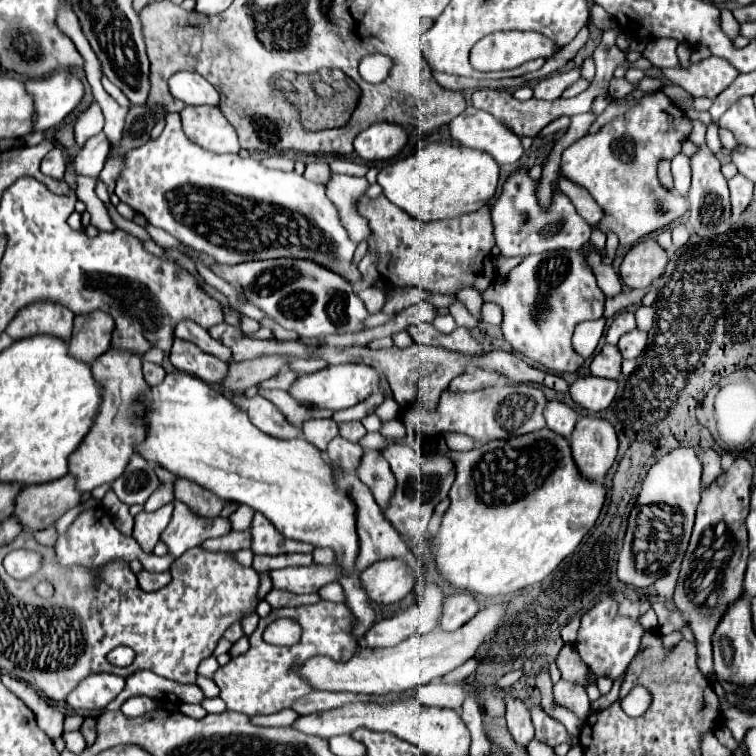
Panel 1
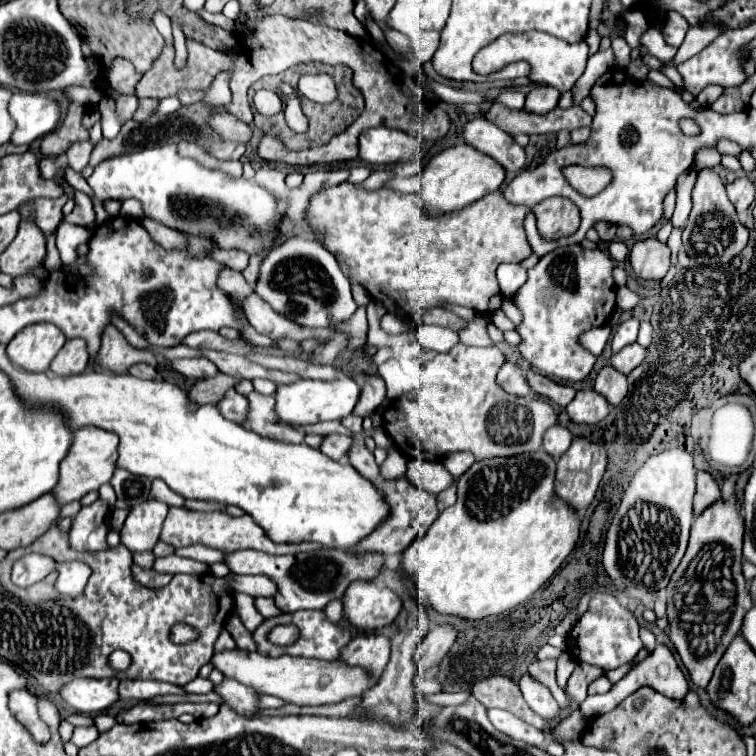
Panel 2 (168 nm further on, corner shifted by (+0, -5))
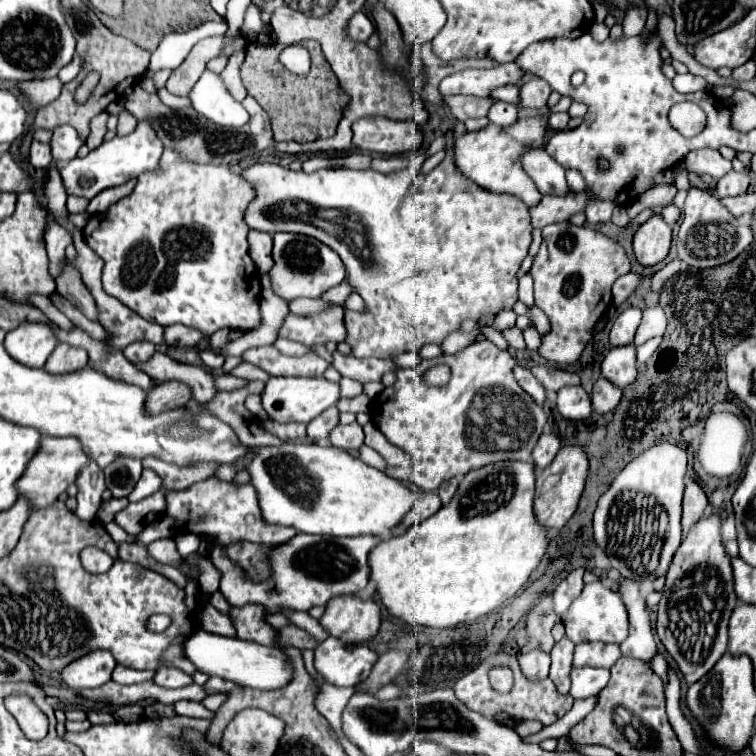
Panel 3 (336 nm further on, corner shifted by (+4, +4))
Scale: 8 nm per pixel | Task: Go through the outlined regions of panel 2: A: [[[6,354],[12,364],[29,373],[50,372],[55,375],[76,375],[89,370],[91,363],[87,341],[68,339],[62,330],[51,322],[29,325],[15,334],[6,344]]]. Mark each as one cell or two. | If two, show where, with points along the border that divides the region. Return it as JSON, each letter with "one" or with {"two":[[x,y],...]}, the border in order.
{"A":{"two":[[67,338],[51,360],[49,371]]}}

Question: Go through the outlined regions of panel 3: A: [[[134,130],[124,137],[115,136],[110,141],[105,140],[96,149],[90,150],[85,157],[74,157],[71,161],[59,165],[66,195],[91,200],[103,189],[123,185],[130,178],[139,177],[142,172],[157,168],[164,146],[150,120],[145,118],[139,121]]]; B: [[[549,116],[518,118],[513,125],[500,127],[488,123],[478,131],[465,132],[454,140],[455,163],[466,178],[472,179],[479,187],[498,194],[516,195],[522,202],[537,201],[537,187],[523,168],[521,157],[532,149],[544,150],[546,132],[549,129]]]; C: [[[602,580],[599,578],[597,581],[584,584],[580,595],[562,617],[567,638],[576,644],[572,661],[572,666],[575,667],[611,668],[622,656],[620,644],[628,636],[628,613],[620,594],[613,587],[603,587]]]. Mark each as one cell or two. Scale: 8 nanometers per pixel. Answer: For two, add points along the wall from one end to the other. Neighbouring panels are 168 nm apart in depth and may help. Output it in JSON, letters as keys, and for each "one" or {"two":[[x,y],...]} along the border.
{"A":"one","B":"one","C":{"two":[[576,644],[584,640],[600,640],[619,644]]}}

